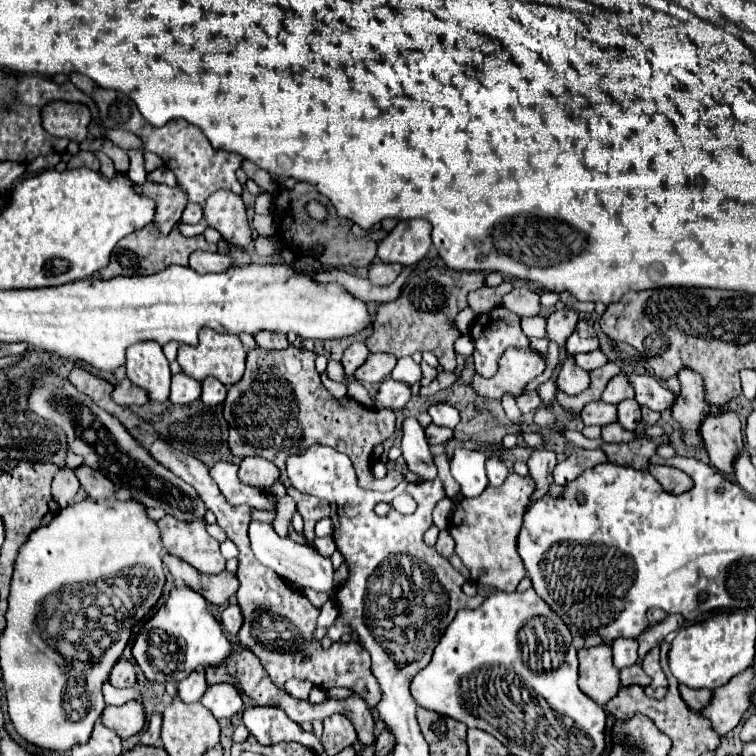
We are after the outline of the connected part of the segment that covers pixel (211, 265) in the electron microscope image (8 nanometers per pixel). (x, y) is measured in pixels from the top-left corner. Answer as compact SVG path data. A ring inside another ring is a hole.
M197 250L189 256L189 268L193 268L199 274L209 274L209 272L223 272L231 266L231 258L229 256L221 256L221 254L211 254L211 252L203 252Z

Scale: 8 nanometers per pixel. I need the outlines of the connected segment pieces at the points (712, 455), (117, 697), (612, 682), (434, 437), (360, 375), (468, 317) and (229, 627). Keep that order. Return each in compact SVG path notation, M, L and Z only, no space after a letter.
M723 410L717 416L707 416L701 424L701 438L711 466L725 474L733 474L733 456L743 448L739 414Z
M105 682L103 698L105 698L105 704L125 704L131 698L139 698L139 692L137 690L117 690L109 682Z
M581 646L579 656L579 688L599 706L605 706L621 688L619 670L611 658L611 646Z
M429 424L425 426L425 438L429 444L443 444L453 436L453 430L445 428L445 426L437 426L437 424Z
M385 352L369 354L369 358L365 360L365 364L355 370L355 378L359 382L379 384L379 382L383 382L391 374L391 370L395 368L395 362L397 362L397 358L389 356Z
M467 306L465 310L461 310L461 312L457 314L457 318L455 318L455 326L457 326L457 330L459 330L461 334L467 334L469 328L471 328L471 324L473 324L473 320L475 320L475 312Z
M229 604L223 614L221 614L221 624L223 628L231 634L231 636L237 636L241 626L243 626L243 612L239 608L239 604Z

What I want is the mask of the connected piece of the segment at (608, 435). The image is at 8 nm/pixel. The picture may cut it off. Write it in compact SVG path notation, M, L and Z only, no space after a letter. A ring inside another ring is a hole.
M613 422L613 424L609 424L609 426L603 426L601 438L603 438L605 442L629 442L629 440L635 438L635 434L629 432L629 430L625 430L625 428L621 428L617 422Z

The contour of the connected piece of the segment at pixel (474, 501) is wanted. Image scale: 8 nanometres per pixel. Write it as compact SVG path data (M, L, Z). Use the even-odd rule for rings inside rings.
M513 472L499 488L487 486L477 498L463 498L457 502L449 532L455 540L455 554L467 566L473 582L501 592L513 592L517 588L525 576L523 560L517 554L517 534L533 492L533 478L521 478Z

